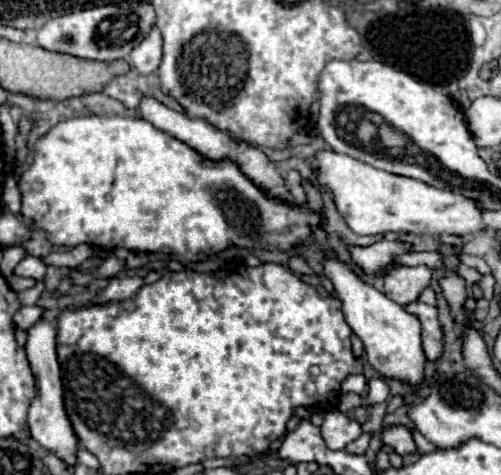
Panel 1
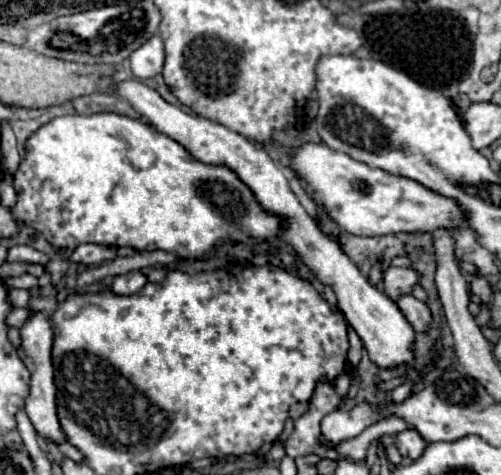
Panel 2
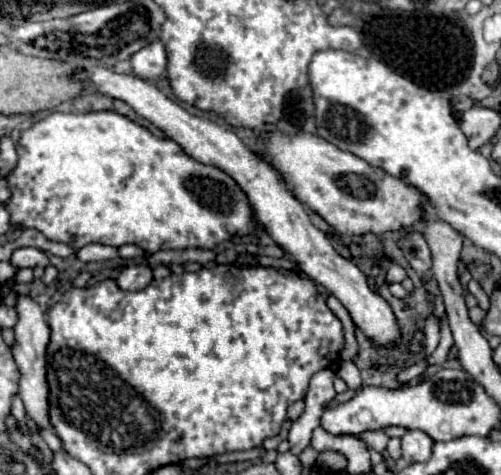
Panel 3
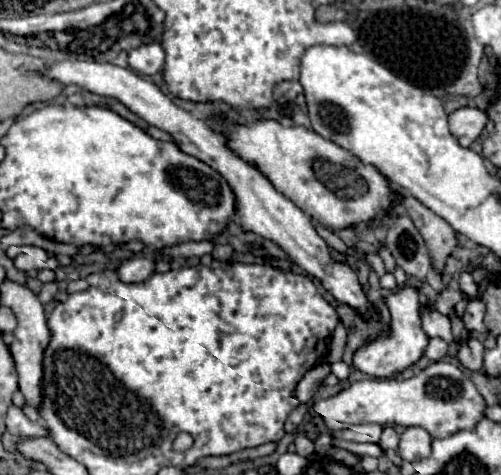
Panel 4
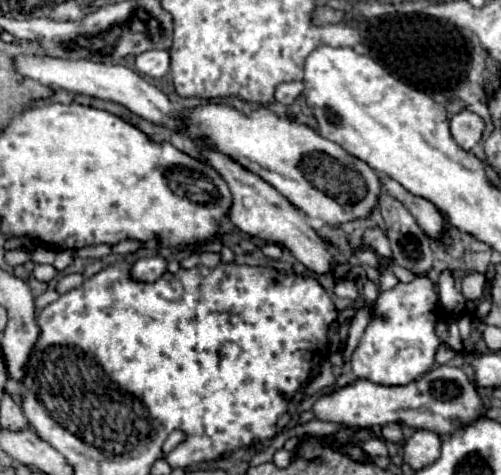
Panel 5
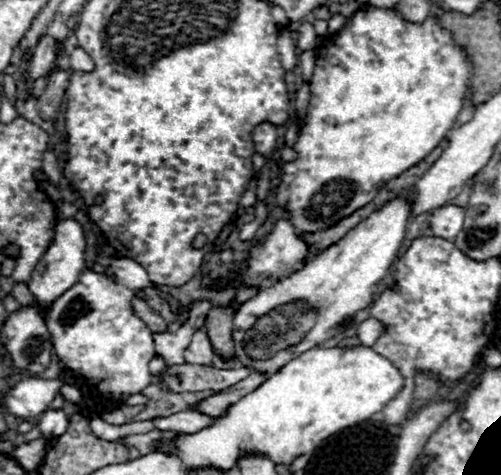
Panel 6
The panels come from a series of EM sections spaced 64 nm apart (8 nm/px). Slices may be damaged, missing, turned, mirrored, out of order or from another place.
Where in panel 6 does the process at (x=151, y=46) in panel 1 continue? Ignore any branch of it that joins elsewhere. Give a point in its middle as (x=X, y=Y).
(x=445, y=222)

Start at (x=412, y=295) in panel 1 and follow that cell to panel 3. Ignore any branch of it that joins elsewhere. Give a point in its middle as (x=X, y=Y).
(x=396, y=273)

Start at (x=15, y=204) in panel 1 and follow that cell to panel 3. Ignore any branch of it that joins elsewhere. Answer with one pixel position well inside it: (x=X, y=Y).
(x=0, y=188)

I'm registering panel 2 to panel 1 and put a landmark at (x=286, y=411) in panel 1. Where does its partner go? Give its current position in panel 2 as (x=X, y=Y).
(x=286, y=411)

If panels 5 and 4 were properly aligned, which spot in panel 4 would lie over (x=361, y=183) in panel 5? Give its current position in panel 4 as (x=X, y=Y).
(x=356, y=180)

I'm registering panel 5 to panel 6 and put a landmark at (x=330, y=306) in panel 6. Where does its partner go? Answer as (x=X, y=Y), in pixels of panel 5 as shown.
(x=280, y=137)

